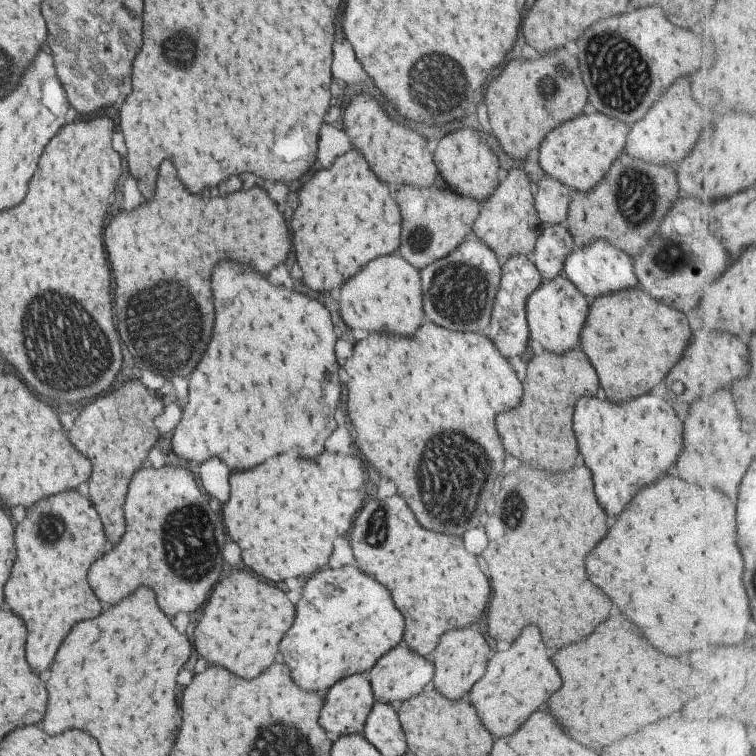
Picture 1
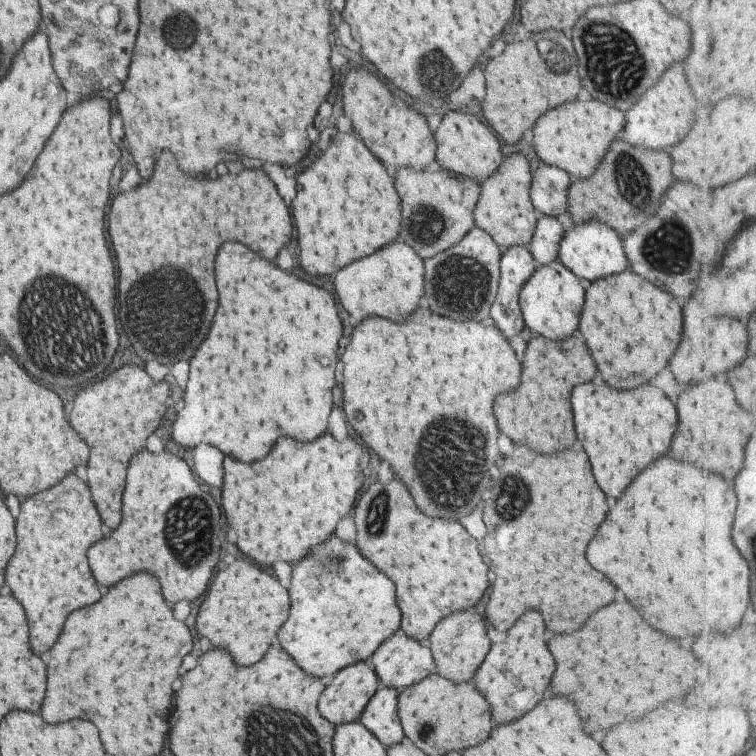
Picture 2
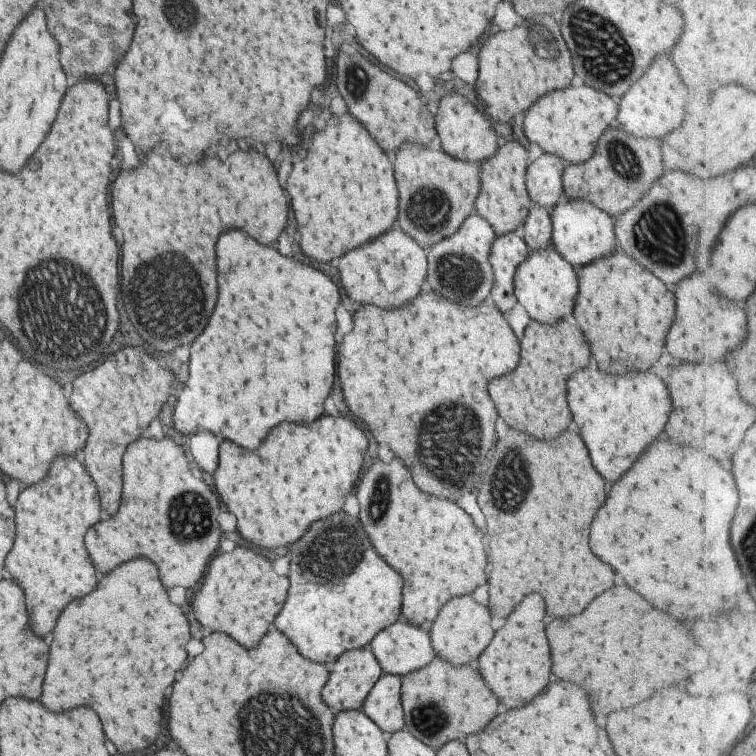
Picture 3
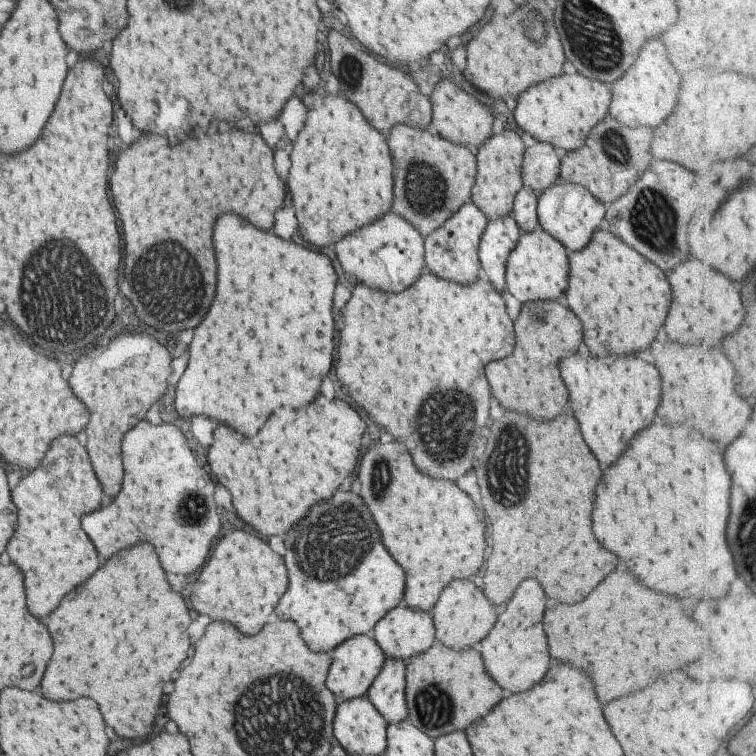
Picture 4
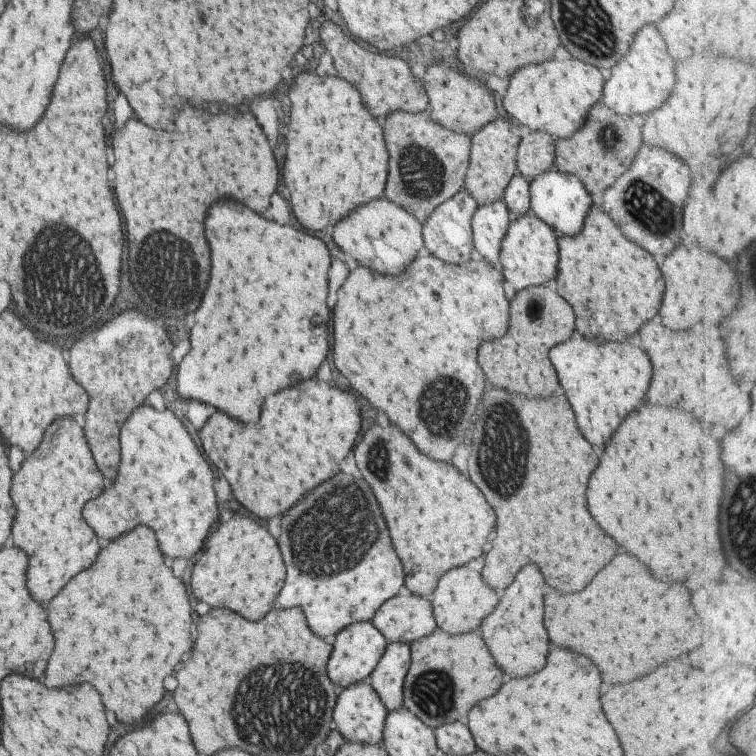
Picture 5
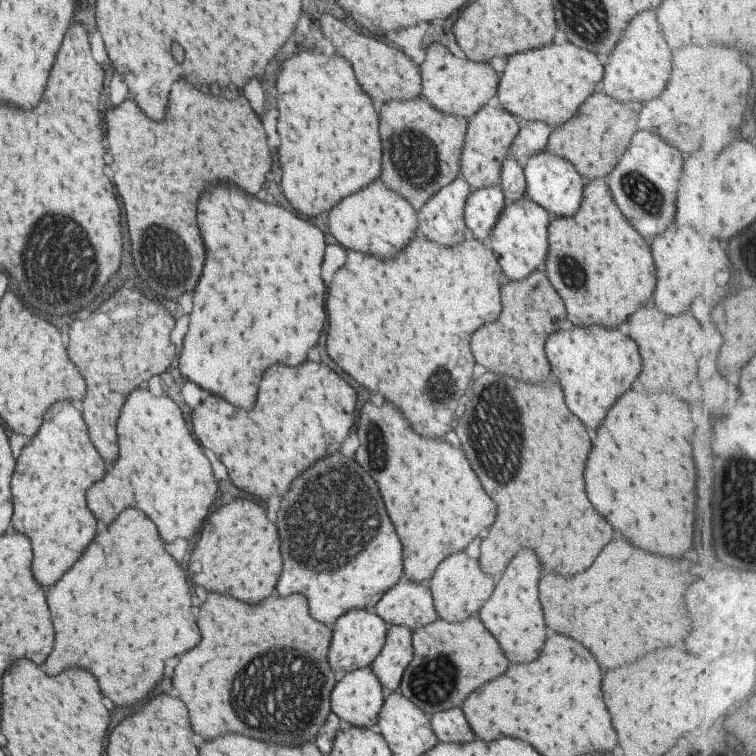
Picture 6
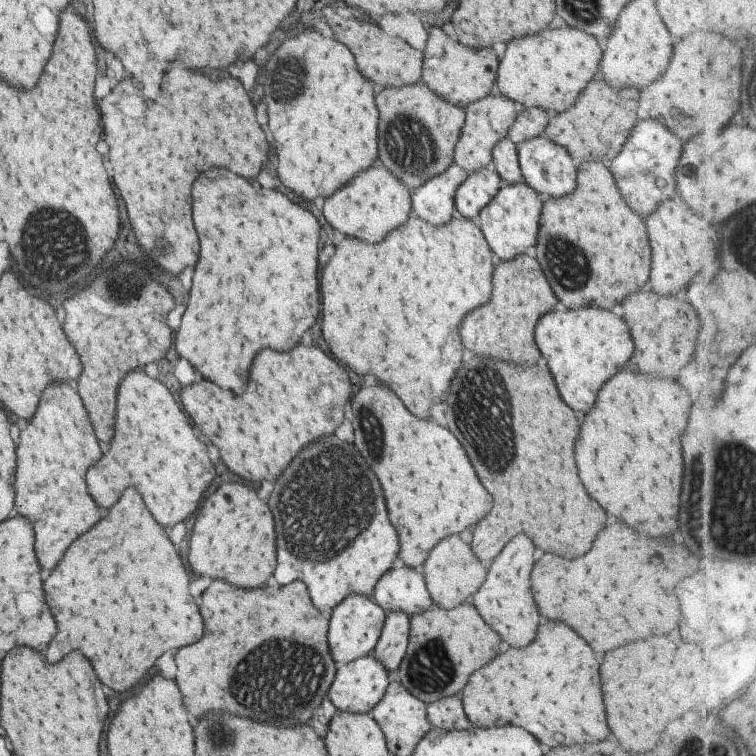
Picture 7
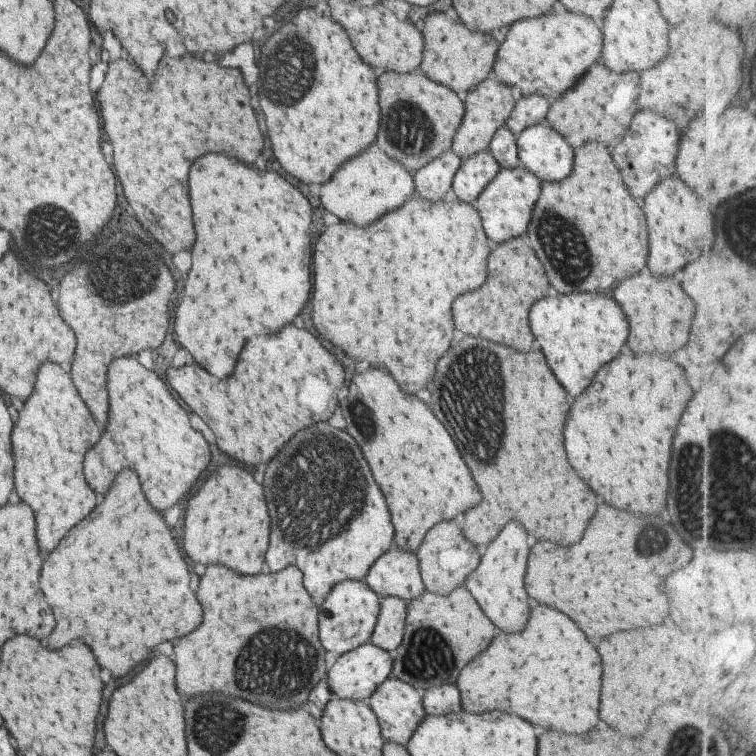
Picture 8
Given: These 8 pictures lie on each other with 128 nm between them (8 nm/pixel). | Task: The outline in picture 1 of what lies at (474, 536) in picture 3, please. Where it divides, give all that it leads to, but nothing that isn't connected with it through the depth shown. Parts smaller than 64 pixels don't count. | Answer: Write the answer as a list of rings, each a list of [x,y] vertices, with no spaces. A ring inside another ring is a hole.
[[[393,496],[385,500],[371,500],[369,504],[365,504],[353,522],[349,538],[357,568],[369,578],[377,580],[381,586],[385,586],[395,608],[401,610],[401,616],[405,618],[403,640],[417,656],[425,658],[427,654],[431,654],[443,632],[473,624],[483,614],[491,590],[485,574],[479,570],[477,558],[465,552],[461,538],[421,530],[401,498]]]

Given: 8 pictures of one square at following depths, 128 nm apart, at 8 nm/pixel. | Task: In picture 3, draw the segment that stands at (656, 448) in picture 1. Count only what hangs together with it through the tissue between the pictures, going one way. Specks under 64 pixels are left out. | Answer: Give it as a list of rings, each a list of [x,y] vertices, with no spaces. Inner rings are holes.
[[[593,360],[589,368],[569,378],[567,404],[593,468],[609,484],[617,482],[637,456],[657,440],[671,412],[667,390],[655,374],[635,372],[627,376],[605,376],[593,366]]]

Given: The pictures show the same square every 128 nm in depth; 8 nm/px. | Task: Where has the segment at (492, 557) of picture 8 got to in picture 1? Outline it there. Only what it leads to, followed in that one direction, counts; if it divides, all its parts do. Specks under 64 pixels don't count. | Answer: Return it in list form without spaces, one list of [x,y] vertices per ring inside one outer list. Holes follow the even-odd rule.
[[[527,626],[507,652],[495,652],[487,662],[485,674],[469,690],[469,704],[473,704],[479,722],[493,738],[505,738],[513,734],[529,718],[529,714],[559,688],[559,684],[559,674],[547,656],[547,648],[541,642],[539,630]]]

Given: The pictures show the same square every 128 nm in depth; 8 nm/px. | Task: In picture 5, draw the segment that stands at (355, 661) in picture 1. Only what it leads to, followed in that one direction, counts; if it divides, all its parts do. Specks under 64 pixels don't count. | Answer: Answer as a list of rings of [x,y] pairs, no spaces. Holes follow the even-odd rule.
[[[345,474],[337,478],[311,490],[279,524],[279,550],[287,570],[287,584],[283,584],[275,602],[279,608],[301,608],[307,628],[327,641],[351,622],[370,622],[376,610],[404,586],[401,564],[389,544],[385,522],[369,486]],[[333,530],[343,540],[339,546],[333,546]]]

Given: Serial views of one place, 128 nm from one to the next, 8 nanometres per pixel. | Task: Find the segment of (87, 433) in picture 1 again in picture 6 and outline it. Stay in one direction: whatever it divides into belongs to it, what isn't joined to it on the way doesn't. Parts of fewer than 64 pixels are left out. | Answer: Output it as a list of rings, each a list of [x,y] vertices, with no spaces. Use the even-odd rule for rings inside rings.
[[[129,284],[105,300],[85,320],[75,320],[71,324],[67,356],[83,374],[87,386],[81,416],[95,450],[107,462],[107,470],[109,464],[117,460],[115,420],[125,398],[132,390],[145,388],[151,376],[165,372],[175,358],[175,348],[169,342],[171,328],[173,318],[167,310],[139,296]]]

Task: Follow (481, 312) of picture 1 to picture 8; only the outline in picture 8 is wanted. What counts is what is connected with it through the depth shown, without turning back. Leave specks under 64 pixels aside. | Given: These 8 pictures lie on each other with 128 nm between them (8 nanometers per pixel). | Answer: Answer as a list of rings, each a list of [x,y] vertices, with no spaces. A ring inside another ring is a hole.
[[[451,150],[430,160],[412,175],[414,192],[427,202],[443,202],[445,192],[452,186],[453,175],[460,165],[460,158]]]

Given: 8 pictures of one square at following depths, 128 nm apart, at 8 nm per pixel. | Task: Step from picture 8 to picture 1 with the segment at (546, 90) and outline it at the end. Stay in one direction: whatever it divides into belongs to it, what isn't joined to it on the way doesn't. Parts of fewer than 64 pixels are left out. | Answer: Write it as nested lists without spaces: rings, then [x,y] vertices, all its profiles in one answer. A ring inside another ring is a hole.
[[[583,114],[557,126],[557,130],[551,130],[545,136],[545,142],[541,142],[539,150],[538,166],[543,174],[551,176],[571,191],[587,193],[605,176],[605,172],[613,164],[613,158],[623,152],[625,138],[625,124],[605,118],[603,114]]]

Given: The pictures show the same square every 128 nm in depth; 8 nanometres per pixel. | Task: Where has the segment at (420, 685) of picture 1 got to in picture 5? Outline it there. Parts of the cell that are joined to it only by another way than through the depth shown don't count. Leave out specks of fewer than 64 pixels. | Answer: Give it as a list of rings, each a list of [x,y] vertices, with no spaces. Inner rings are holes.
[[[401,586],[399,594],[385,601],[370,622],[387,643],[403,642],[409,646],[435,630],[436,622],[431,612],[427,600],[413,596]]]

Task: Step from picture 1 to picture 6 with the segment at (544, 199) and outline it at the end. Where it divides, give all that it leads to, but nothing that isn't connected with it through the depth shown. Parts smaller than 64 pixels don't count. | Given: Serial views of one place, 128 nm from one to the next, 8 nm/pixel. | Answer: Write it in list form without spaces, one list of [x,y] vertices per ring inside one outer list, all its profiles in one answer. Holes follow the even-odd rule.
[[[531,121],[524,123],[525,126],[518,130],[509,148],[510,156],[522,167],[529,157],[546,150],[546,142],[551,134],[551,128],[547,127],[544,122]]]

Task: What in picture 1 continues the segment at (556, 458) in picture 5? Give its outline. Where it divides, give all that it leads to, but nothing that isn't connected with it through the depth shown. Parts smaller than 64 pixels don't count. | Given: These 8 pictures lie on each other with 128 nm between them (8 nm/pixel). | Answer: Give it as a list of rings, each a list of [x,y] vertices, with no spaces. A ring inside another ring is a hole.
[[[519,466],[513,476],[503,478],[493,504],[493,514],[485,524],[489,544],[481,552],[487,570],[493,566],[489,554],[497,558],[491,576],[493,612],[491,606],[487,612],[487,618],[493,618],[493,638],[513,642],[523,626],[535,624],[547,648],[557,650],[589,636],[611,610],[611,602],[585,578],[583,566],[587,552],[607,532],[607,518],[593,496],[589,470],[581,466],[569,474],[543,474]],[[505,592],[511,624],[505,624]]]

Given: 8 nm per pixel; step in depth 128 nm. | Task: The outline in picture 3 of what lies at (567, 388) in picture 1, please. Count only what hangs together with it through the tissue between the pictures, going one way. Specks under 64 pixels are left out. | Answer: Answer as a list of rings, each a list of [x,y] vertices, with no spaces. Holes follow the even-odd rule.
[[[560,319],[552,325],[529,322],[519,341],[521,350],[517,368],[489,382],[489,396],[497,414],[509,428],[529,434],[539,440],[553,440],[571,422],[565,402],[565,378],[589,364],[589,346],[575,326]]]

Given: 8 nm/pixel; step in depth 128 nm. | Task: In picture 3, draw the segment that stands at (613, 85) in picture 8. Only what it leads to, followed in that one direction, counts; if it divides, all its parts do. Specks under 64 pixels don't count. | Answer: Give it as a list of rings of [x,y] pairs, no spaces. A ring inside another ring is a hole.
[[[605,130],[597,142],[597,150],[593,151],[587,162],[580,165],[566,164],[561,177],[562,194],[565,200],[577,199],[591,203],[613,220],[633,206],[641,196],[645,196],[661,172],[663,168],[657,140],[637,140],[619,130]]]

